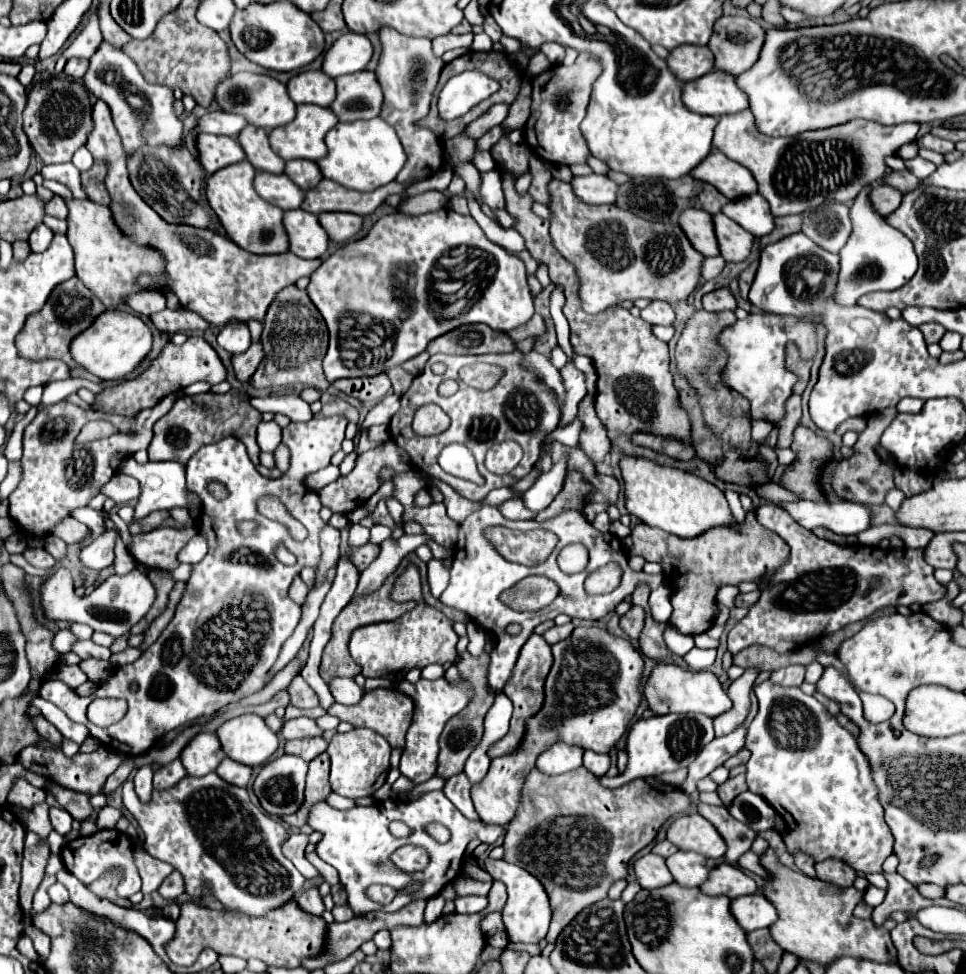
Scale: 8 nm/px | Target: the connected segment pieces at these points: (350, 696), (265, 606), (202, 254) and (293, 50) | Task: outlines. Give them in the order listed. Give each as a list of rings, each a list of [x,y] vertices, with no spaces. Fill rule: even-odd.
[[[346,677],[332,679],[328,683],[328,689],[334,695],[334,699],[342,705],[356,705],[362,697],[362,687],[358,687],[352,679],[346,679]]]
[[[334,415],[334,417],[324,417],[324,419],[310,419],[306,423],[289,423],[282,429],[282,442],[290,447],[290,469],[280,477],[280,479],[266,479],[262,477],[256,467],[252,465],[250,457],[246,455],[246,447],[244,443],[240,443],[234,437],[226,437],[218,443],[212,445],[204,445],[186,465],[186,485],[190,491],[198,493],[198,497],[202,499],[202,519],[196,523],[198,535],[206,539],[208,543],[208,553],[206,557],[192,565],[192,575],[186,581],[186,589],[182,593],[182,599],[176,607],[176,613],[172,617],[172,621],[166,625],[166,629],[160,633],[160,637],[156,639],[154,645],[150,645],[134,663],[128,665],[120,665],[116,667],[116,671],[98,685],[98,689],[90,695],[90,697],[78,697],[76,693],[72,693],[70,687],[66,687],[62,681],[46,681],[40,687],[40,697],[54,703],[58,709],[62,709],[68,719],[76,721],[76,723],[84,723],[90,733],[100,739],[104,745],[114,747],[118,745],[122,751],[128,751],[128,755],[134,753],[144,753],[150,747],[154,747],[164,733],[200,717],[200,715],[210,715],[216,713],[218,709],[222,709],[224,705],[236,703],[242,697],[248,697],[256,691],[260,691],[264,687],[264,675],[268,673],[268,669],[274,665],[274,661],[278,659],[280,647],[282,643],[292,635],[294,627],[300,621],[300,607],[288,597],[288,587],[292,583],[292,579],[300,573],[302,567],[316,567],[316,563],[320,561],[320,531],[324,527],[324,521],[320,517],[320,499],[318,493],[310,491],[306,487],[306,477],[322,467],[330,465],[330,457],[340,451],[340,445],[344,441],[344,431],[346,431],[348,419],[342,415]],[[210,475],[214,475],[214,479],[218,479],[220,483],[224,483],[230,491],[230,495],[222,501],[216,501],[208,491],[206,491],[206,483],[210,479]],[[262,495],[274,495],[278,497],[288,511],[302,521],[302,525],[308,527],[308,539],[304,541],[294,541],[292,537],[288,537],[286,533],[276,533],[276,523],[268,521],[266,517],[258,515],[256,511],[256,501]],[[240,521],[256,521],[258,529],[250,535],[244,537],[238,531],[238,523]],[[276,543],[284,543],[298,559],[298,563],[294,567],[286,567],[282,565],[274,555],[272,549]],[[130,681],[138,683],[138,691],[132,693],[130,691]],[[94,697],[120,697],[128,701],[128,713],[124,715],[124,719],[118,725],[110,725],[110,727],[94,727],[94,723],[88,721],[86,717],[86,707],[94,701]]]
[[[96,101],[92,107],[94,127],[88,133],[86,149],[94,159],[108,163],[106,189],[110,193],[110,211],[116,227],[138,245],[156,249],[164,257],[164,271],[158,275],[138,275],[136,283],[140,287],[160,287],[170,289],[182,303],[184,309],[196,311],[212,325],[226,325],[228,321],[248,321],[264,319],[266,309],[274,301],[276,293],[288,285],[294,285],[300,277],[312,275],[322,259],[302,259],[292,253],[280,255],[254,255],[240,249],[232,239],[218,235],[210,229],[196,229],[190,225],[166,223],[140,195],[134,191],[128,171],[126,171],[126,153],[120,141],[120,135],[112,123],[108,107]]]
[[[276,1],[270,5],[250,3],[246,9],[234,13],[230,23],[230,37],[236,49],[250,61],[264,69],[296,71],[314,61],[324,49],[324,33],[312,17],[300,11],[294,3]]]

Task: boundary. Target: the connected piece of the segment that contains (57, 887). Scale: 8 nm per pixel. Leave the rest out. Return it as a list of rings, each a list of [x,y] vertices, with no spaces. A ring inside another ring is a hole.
[[[54,883],[54,885],[48,889],[48,895],[50,895],[52,903],[68,903],[68,901],[70,901],[66,887],[60,885],[60,883]]]

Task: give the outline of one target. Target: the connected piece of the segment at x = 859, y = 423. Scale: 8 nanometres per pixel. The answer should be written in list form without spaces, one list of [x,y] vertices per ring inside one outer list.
[[[852,417],[852,419],[846,419],[844,423],[840,423],[840,425],[836,427],[836,433],[838,433],[838,435],[842,435],[842,433],[846,433],[846,431],[856,431],[856,433],[860,433],[860,431],[864,431],[864,427],[866,427],[866,421],[864,421],[862,417]]]

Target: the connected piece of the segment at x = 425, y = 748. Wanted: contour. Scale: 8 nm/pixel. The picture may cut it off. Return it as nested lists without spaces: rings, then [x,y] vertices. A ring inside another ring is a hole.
[[[440,677],[436,681],[420,679],[418,683],[402,681],[396,689],[404,695],[410,695],[410,699],[414,701],[414,717],[412,717],[412,725],[406,733],[406,745],[404,745],[402,759],[400,759],[400,773],[404,777],[408,777],[412,783],[424,783],[430,777],[434,777],[436,757],[438,757],[438,737],[440,737],[446,721],[450,717],[454,717],[458,711],[462,711],[468,705],[472,695],[470,695],[470,689],[464,691],[460,687],[454,687],[444,677]]]

